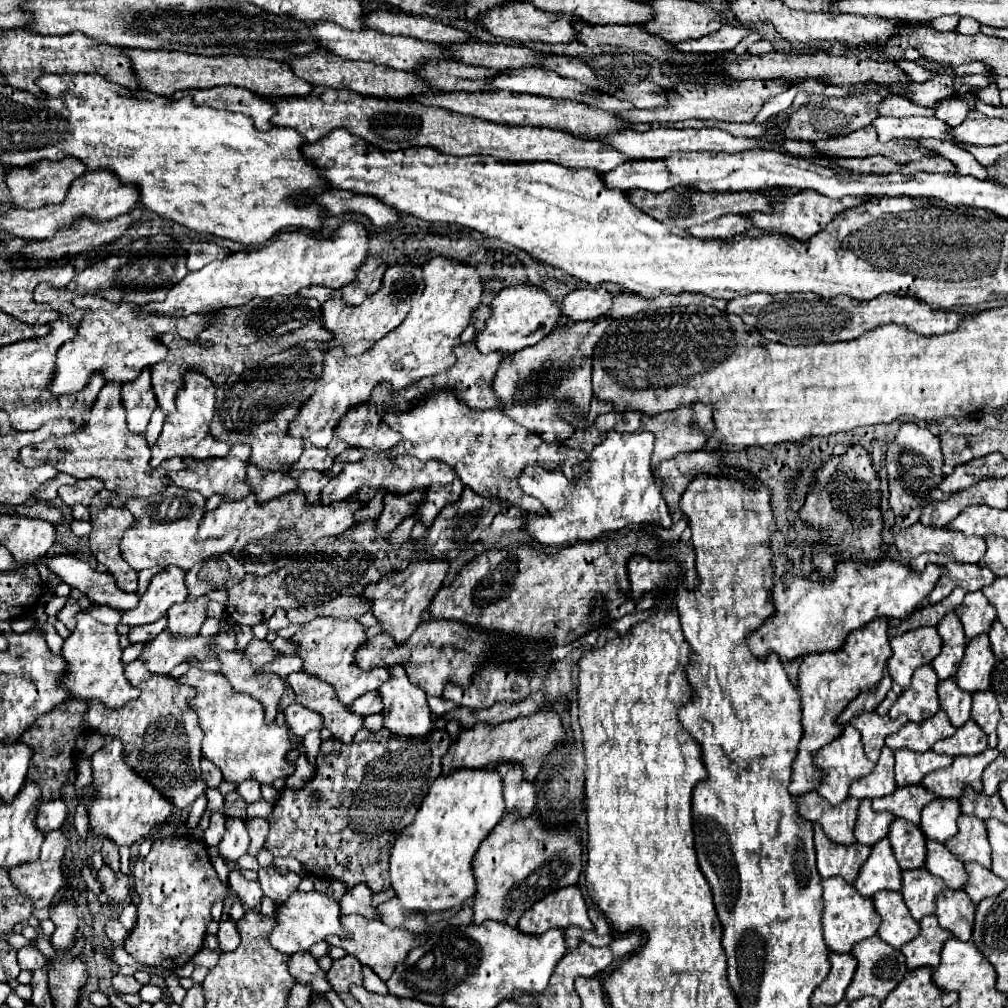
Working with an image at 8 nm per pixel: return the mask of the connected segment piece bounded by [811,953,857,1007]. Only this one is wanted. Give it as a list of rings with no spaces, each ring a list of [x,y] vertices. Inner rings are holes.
[[[829,953],[829,961],[831,961],[831,971],[827,975],[827,979],[821,983],[821,987],[817,987],[817,991],[811,997],[811,1005],[837,1005],[843,997],[845,997],[845,989],[849,987],[857,961],[851,957],[851,953],[845,955],[837,955],[837,953]]]

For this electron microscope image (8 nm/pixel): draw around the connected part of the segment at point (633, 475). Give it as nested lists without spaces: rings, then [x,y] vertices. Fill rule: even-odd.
[[[609,431],[607,439],[597,445],[589,458],[580,463],[583,469],[569,481],[561,471],[541,471],[541,467],[525,467],[519,475],[519,487],[539,499],[547,509],[545,517],[525,515],[521,529],[543,549],[563,549],[581,541],[597,541],[605,533],[617,533],[627,527],[659,525],[671,527],[671,515],[665,499],[661,499],[661,481],[651,471],[653,435],[621,435]]]

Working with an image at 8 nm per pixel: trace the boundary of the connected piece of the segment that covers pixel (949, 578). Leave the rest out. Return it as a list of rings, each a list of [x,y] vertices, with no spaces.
[[[935,553],[919,555],[909,563],[909,567],[919,573],[925,569],[927,563],[935,563],[935,565],[945,567],[945,573],[939,577],[935,589],[929,595],[929,603],[933,603],[933,605],[939,603],[943,597],[947,597],[955,587],[961,587],[965,591],[979,591],[985,585],[993,583],[993,579],[995,579],[995,575],[987,567],[961,563],[949,555],[939,555],[939,553],[937,555]]]

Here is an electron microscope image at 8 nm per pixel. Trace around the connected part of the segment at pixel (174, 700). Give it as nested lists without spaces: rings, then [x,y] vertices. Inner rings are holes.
[[[139,659],[125,667],[125,677],[133,687],[141,689],[139,699],[121,707],[121,711],[101,711],[101,707],[93,703],[85,713],[85,723],[105,737],[119,739],[123,743],[123,755],[135,757],[127,759],[129,767],[173,805],[185,803],[187,807],[197,795],[207,791],[199,769],[201,729],[197,727],[197,717],[189,709],[193,689],[177,687],[177,679],[169,679],[167,675],[149,675]],[[163,719],[169,719],[169,725],[159,725]]]

